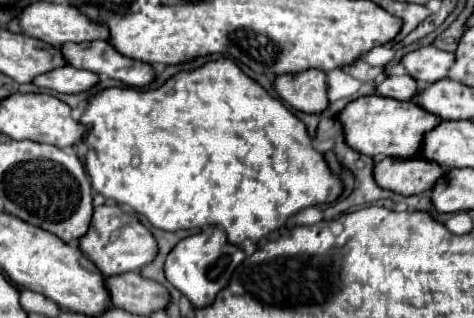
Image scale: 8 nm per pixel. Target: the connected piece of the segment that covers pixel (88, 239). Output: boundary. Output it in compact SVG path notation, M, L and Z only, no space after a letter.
M102 205L94 209L90 229L80 239L80 249L106 277L114 277L128 271L140 271L144 265L152 263L158 255L158 243L152 231L146 229L136 219L136 215L122 211L118 205Z

